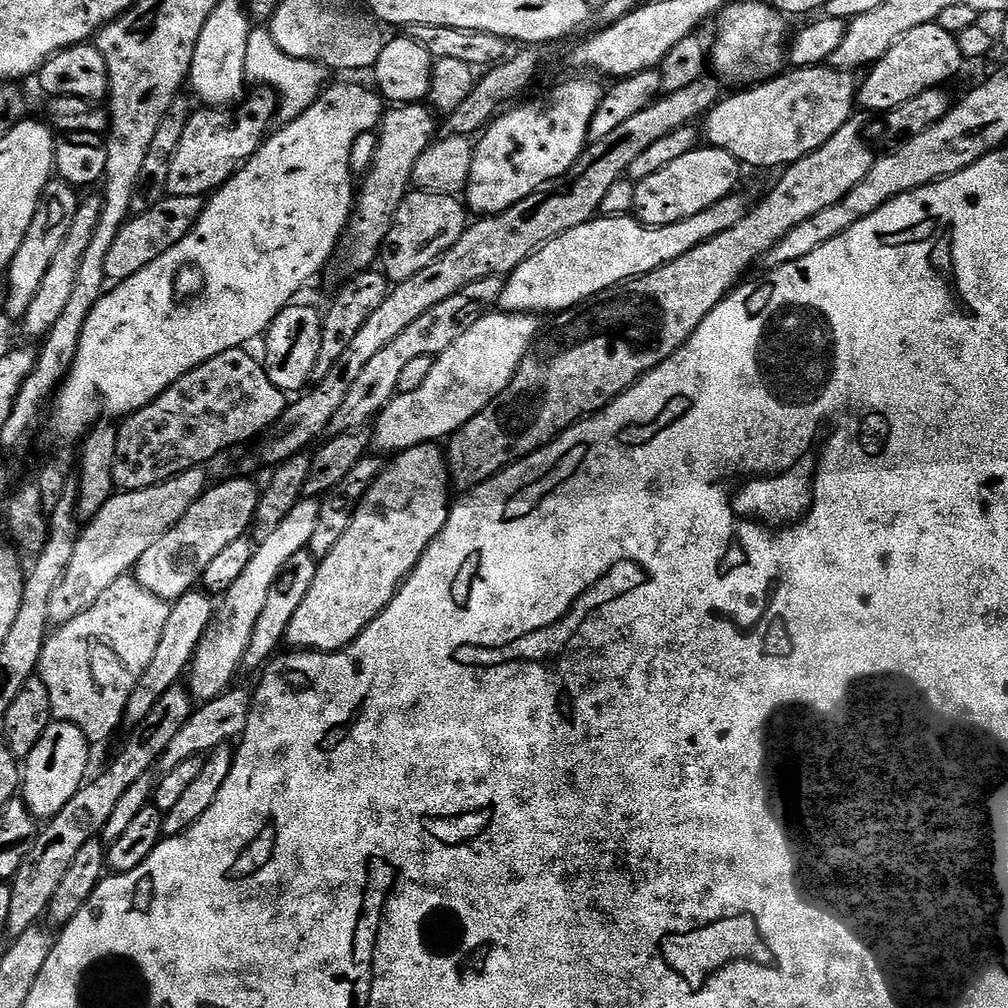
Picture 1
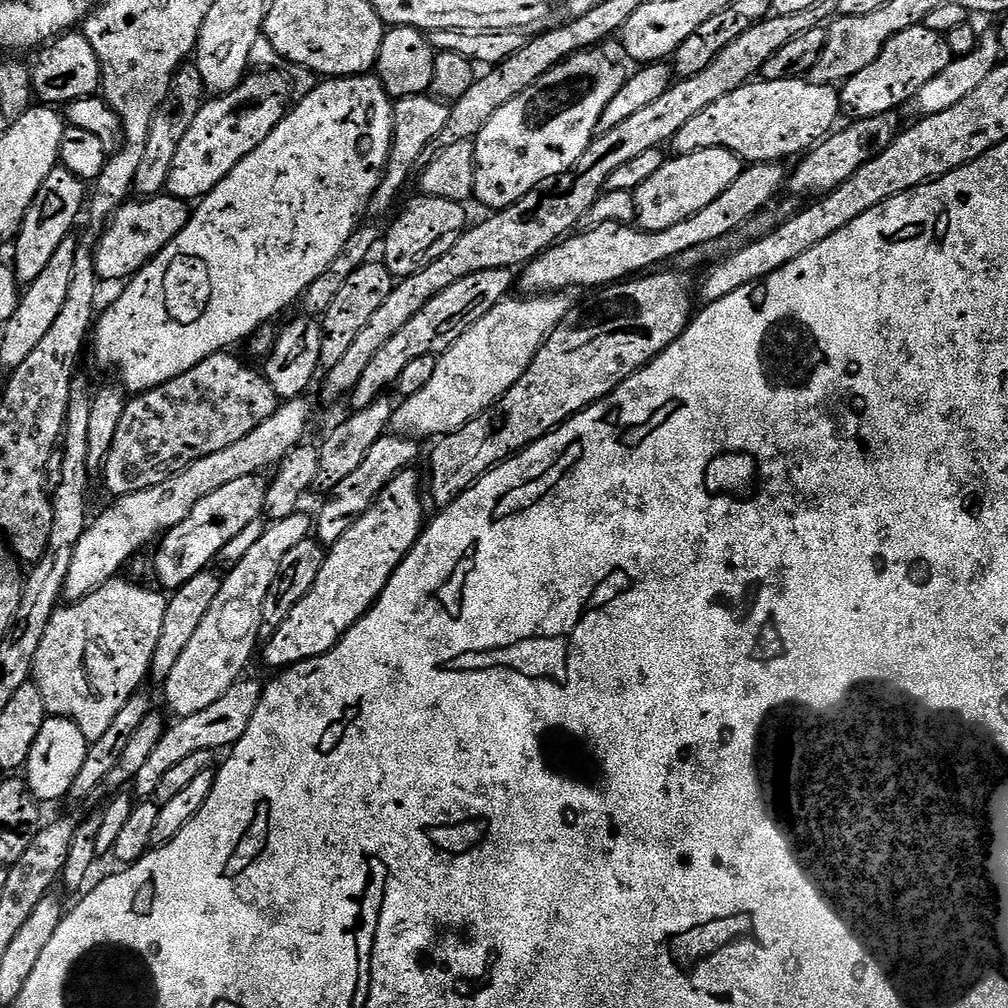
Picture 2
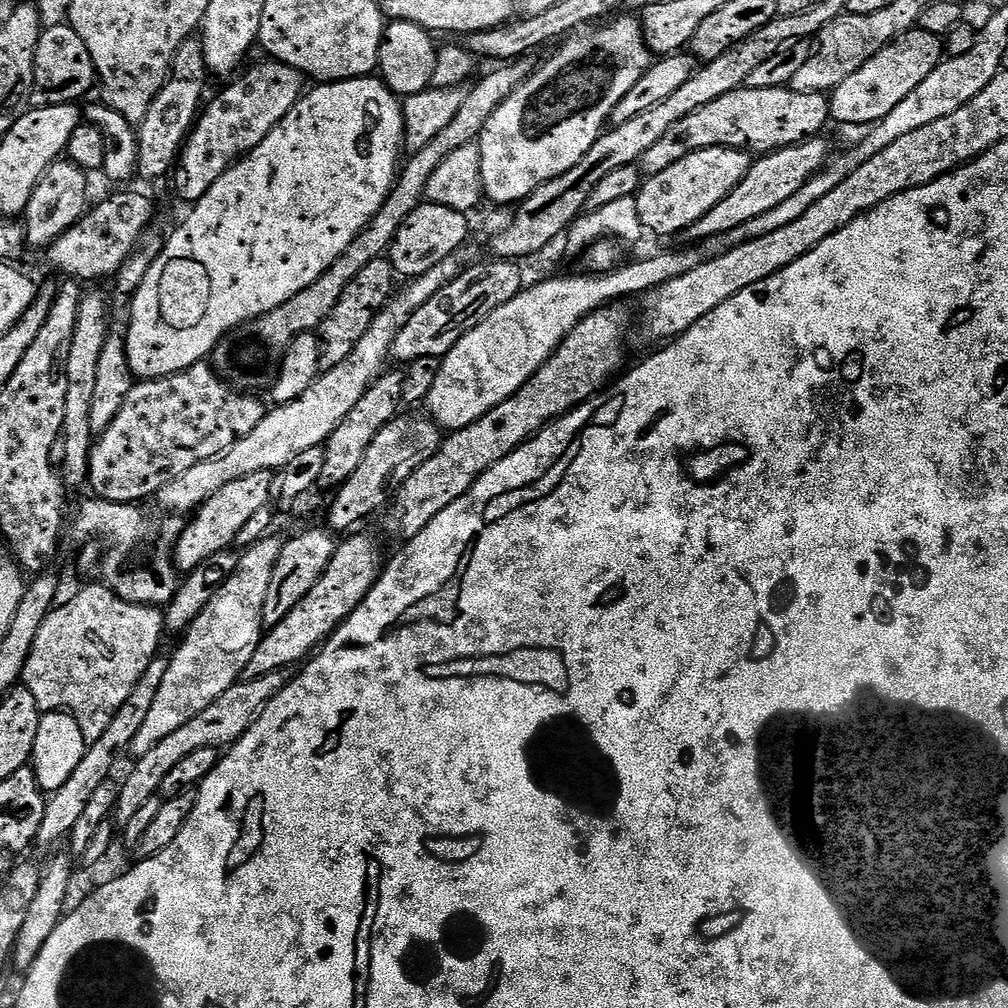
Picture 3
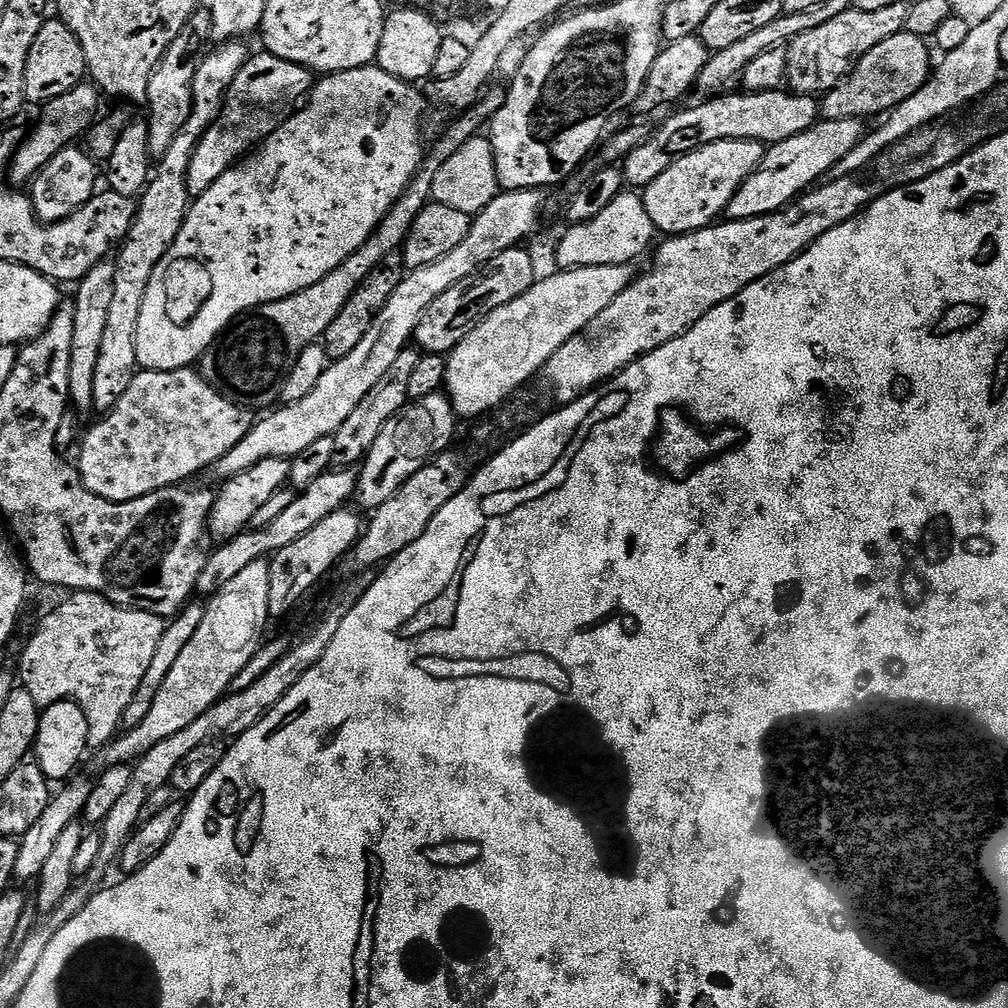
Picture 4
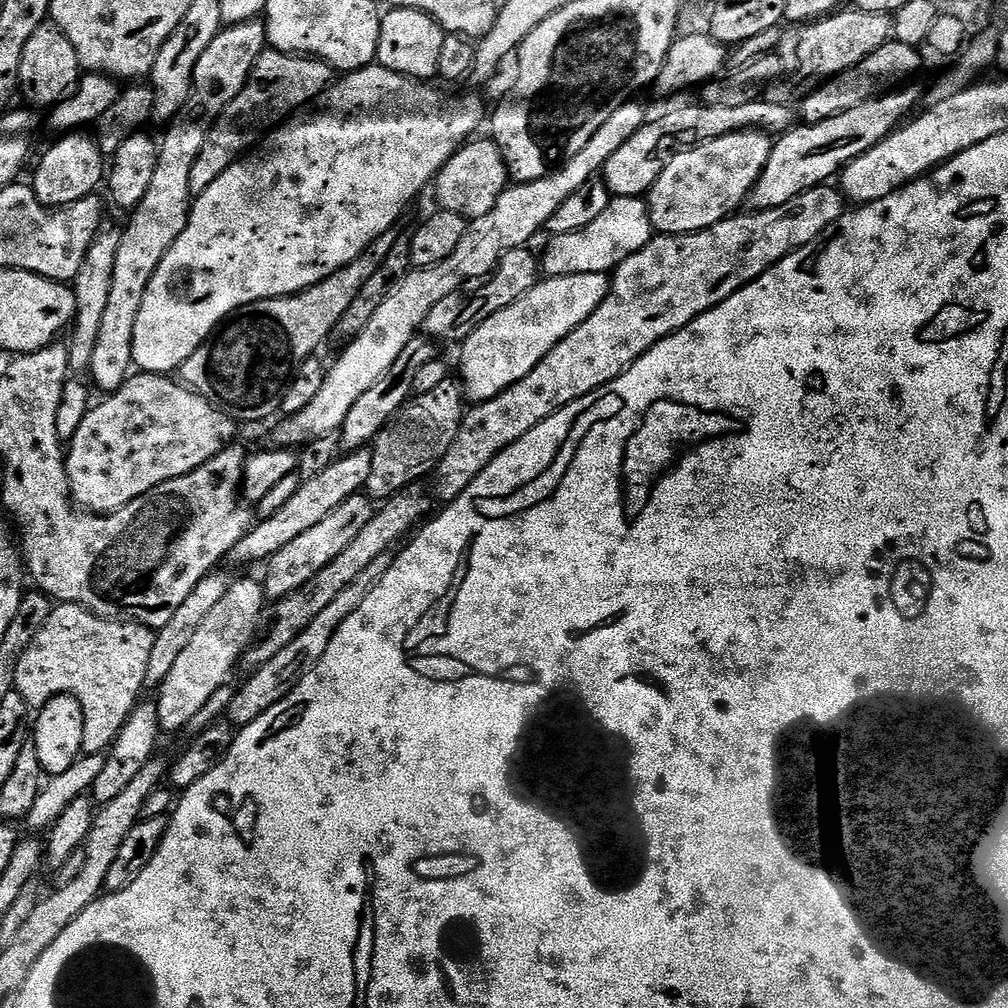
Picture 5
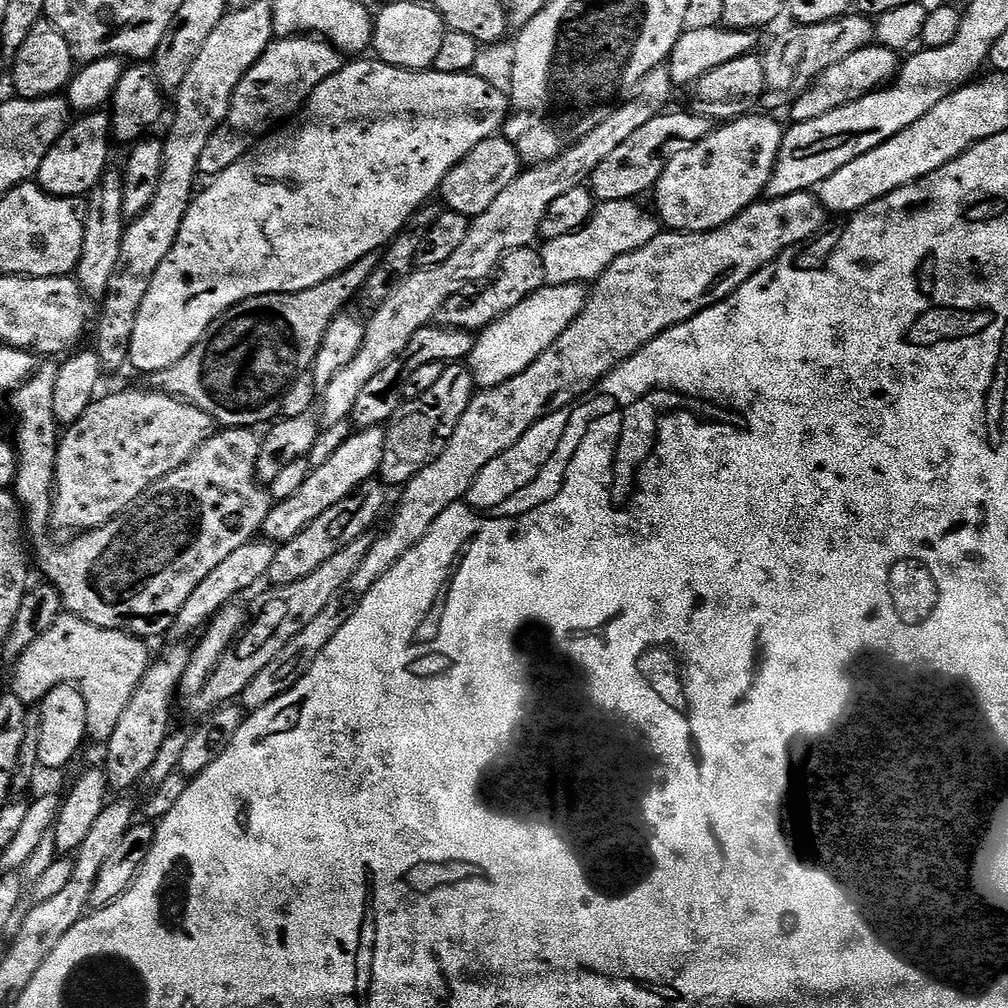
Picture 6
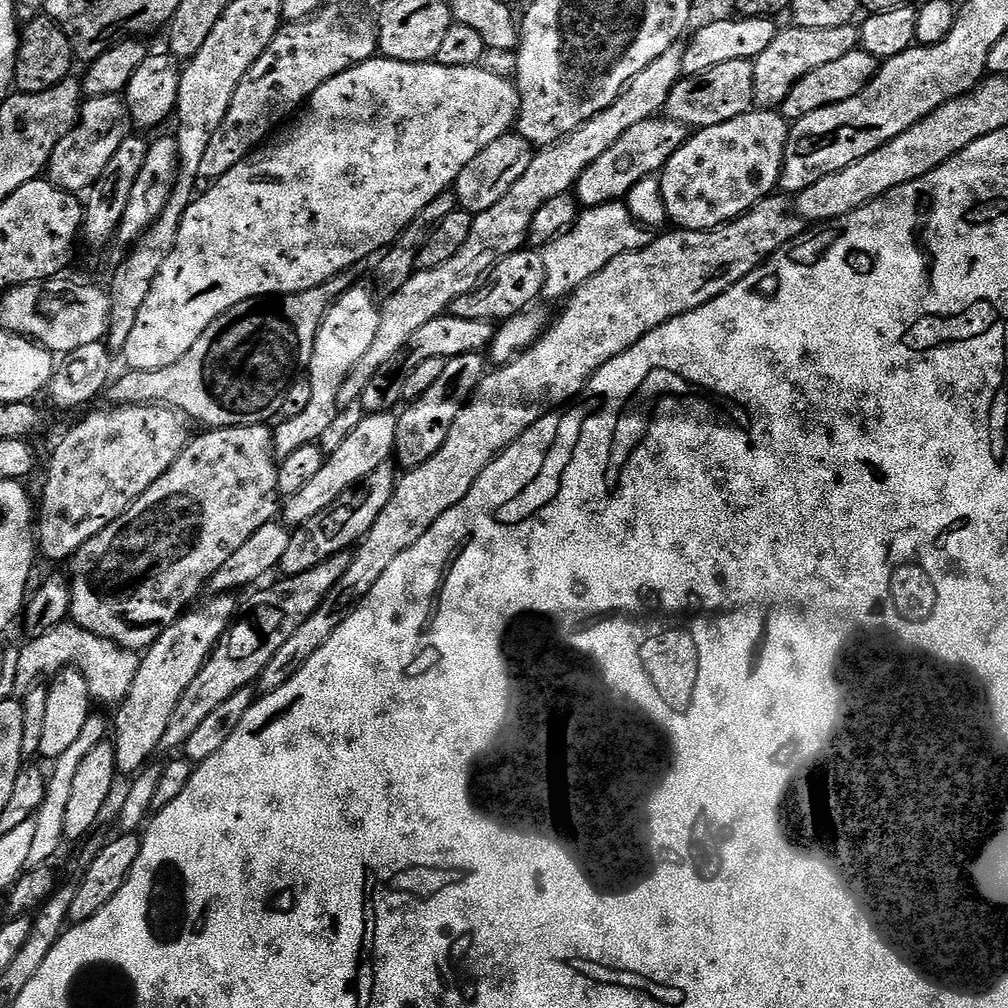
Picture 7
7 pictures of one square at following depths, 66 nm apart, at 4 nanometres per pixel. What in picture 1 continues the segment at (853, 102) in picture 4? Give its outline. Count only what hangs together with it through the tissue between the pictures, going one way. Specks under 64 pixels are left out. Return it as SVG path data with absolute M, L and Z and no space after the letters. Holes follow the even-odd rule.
M936 23L910 30L910 34L902 37L881 60L867 69L868 77L858 88L859 107L869 114L883 114L926 90L947 85L947 80L954 79L960 67L966 64L956 38L957 33L942 30Z

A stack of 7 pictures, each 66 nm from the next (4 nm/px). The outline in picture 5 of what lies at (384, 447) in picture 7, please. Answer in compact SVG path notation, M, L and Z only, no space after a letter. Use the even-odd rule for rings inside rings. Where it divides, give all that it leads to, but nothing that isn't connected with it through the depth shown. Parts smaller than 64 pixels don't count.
M367 446L356 452L341 455L330 466L326 466L326 470L322 470L322 474L303 481L298 494L294 494L294 498L290 498L290 502L286 502L286 506L280 507L270 518L253 523L252 529L244 535L242 542L238 542L238 546L234 546L230 560L236 564L248 564L251 560L267 562L293 538L298 538L304 531L318 526L318 522L322 522L322 518L326 518L326 514L330 514L330 510L338 510L338 506L342 506L342 502L357 495L364 488L366 478L370 478L371 465L371 447Z

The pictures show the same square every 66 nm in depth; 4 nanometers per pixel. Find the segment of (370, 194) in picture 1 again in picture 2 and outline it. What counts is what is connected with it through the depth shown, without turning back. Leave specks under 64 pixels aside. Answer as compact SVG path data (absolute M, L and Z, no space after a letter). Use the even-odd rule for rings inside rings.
M432 94L422 96L401 96L395 101L396 128L392 132L392 149L388 155L388 164L384 167L384 176L380 180L378 190L374 190L372 200L368 204L368 212L371 215L380 216L395 209L396 195L408 184L408 179L417 171L418 165L424 160L424 151L438 134L442 134L443 128L450 120L452 109L445 101Z

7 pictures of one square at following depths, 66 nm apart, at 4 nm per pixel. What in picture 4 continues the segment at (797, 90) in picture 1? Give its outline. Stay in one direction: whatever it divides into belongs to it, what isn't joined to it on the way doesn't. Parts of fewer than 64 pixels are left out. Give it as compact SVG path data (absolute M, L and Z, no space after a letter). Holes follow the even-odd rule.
M786 90L775 92L744 92L713 96L693 108L673 111L660 129L653 131L642 146L638 146L622 161L624 183L629 189L642 190L672 165L678 156L685 156L719 140L759 140L765 146L786 142L794 134L814 127L818 120L818 104L811 96L798 96Z

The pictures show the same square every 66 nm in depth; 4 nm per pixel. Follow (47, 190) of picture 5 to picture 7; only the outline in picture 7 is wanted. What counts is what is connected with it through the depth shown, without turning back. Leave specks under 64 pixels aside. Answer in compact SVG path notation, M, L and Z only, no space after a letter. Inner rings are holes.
M93 96L81 111L80 121L72 127L70 134L58 142L46 169L47 179L63 192L87 193L102 178L102 170L110 163L110 158L118 151L118 146L130 134L132 119L128 116L128 106L120 96Z

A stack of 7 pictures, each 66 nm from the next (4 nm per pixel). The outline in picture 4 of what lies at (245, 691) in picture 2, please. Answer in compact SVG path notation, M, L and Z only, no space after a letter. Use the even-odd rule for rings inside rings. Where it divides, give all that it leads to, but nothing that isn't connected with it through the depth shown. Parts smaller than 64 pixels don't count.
M364 574L357 575L353 580L356 581L345 590L344 597L334 601L325 610L324 617L313 626L312 632L306 633L297 644L293 643L288 652L282 654L282 658L278 658L278 662L274 662L274 666L270 666L270 670L266 670L266 674L262 674L262 678L258 678L258 682L246 686L246 690L241 690L238 694L228 692L218 703L210 706L210 710L206 710L206 714L194 718L194 722L190 722L190 726L178 730L178 734L170 734L170 738L158 742L158 746L150 746L150 750L146 750L146 754L139 757L131 765L130 786L126 786L122 798L118 798L118 802L111 808L110 814L106 814L104 823L99 825L98 833L102 838L101 849L97 861L94 862L94 866L91 866L87 874L87 883L100 886L107 881L104 879L108 876L108 867L111 864L113 867L119 861L126 842L141 823L142 806L146 806L146 802L150 798L150 794L154 794L154 790L167 788L171 785L174 766L178 766L178 762L182 762L182 758L187 758L193 750L202 746L202 742L207 740L224 740L246 734L246 730L253 728L270 709L278 702L282 702L282 698L286 698L286 694L290 694L290 690L294 690L294 686L298 686L298 682L302 682L302 678L306 678L306 674L310 674L310 670L314 670L314 666L318 666L318 662L322 662L322 654L326 654L326 646L330 646L330 642L334 642L334 634L338 634L338 626L342 626L342 618L346 618L346 614L350 614L350 610L362 598L365 588L370 583L369 577Z

